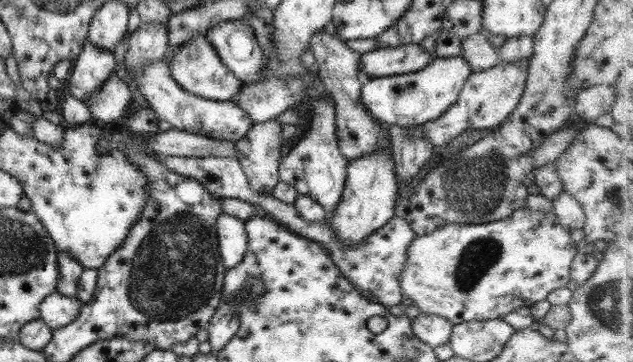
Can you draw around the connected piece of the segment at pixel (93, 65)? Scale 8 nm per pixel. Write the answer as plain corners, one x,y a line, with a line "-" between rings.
84,41
80,55
72,61
68,93
74,99
84,102
114,74
114,64
112,52

